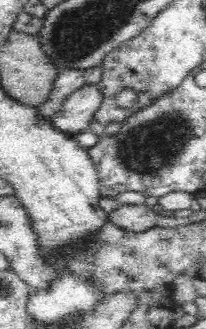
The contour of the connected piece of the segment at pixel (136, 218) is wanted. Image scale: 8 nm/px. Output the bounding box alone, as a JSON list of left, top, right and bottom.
[109,204,156,233]

